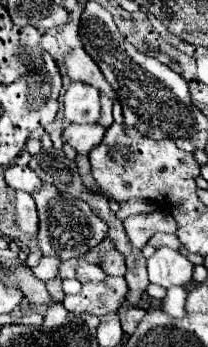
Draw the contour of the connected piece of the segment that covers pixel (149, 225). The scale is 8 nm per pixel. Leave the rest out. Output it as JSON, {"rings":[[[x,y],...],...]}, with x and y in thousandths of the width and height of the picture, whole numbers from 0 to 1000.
{"rings":[[[755,602],[712,617],[654,617],[654,622],[615,622],[596,634],[596,663],[615,674],[615,692],[635,697],[644,715],[683,715],[721,680],[760,663],[808,669],[808,674],[846,674],[846,634],[837,622],[817,622],[808,611]]]}

